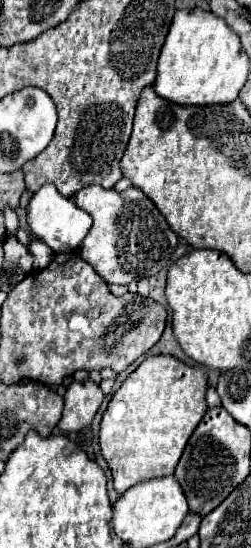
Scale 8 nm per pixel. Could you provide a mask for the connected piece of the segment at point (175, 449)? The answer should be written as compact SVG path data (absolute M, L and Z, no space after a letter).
M148 356L142 360L142 364L124 380L120 390L112 396L106 414L100 424L100 448L102 456L106 458L110 470L112 470L112 480L114 480L114 490L118 494L126 492L128 488L136 486L138 482L158 478L158 476L168 476L174 474L174 468L182 456L182 450L202 420L204 412L208 410L206 406L206 370L204 368L192 368L184 364L182 360L176 360L174 356Z

